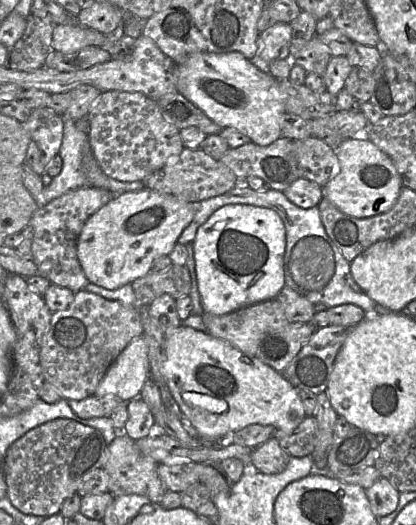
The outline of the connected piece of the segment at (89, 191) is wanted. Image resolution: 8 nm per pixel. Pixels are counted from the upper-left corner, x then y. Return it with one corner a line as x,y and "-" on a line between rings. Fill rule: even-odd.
82,187
63,194
34,212
29,226
33,229
32,255
38,276
73,293
90,283
78,260
78,238
87,220
113,197
114,194
107,189

